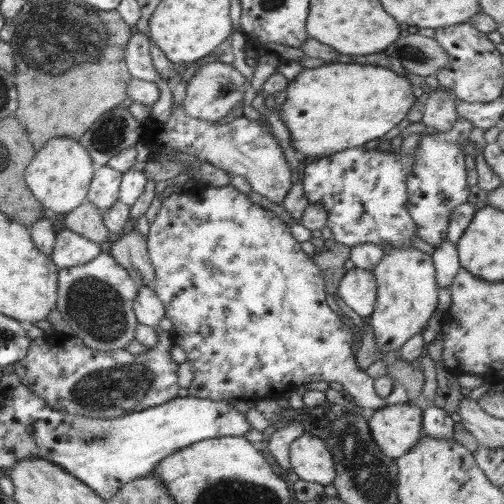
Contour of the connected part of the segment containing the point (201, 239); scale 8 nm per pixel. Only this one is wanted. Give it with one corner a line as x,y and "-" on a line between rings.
199,184
196,188
193,190
184,190
183,192
179,191
179,189
175,189
171,192
170,196
163,199
162,208
160,208
160,212
156,214
156,219
154,222
150,223
150,230
149,235
147,238
147,248
148,248
148,255
150,263
152,264
152,267
154,267
155,270
155,279
152,284
153,291
158,295
158,298
162,301
162,304
165,308
165,314
164,318
170,320
170,322
173,324
172,327
172,335
173,335
173,341
174,345
180,346
184,350
187,356
187,361
192,365
192,370
194,372
194,378
191,382
190,386
188,387
189,396
194,396
196,398
210,398
215,401
227,401
230,400
230,398
238,398
238,399
250,399
250,400
278,400
282,398
284,394
288,394
293,390
296,390
302,384
309,384
311,382
318,382
319,380
324,380
324,382
340,382
340,384
343,385
344,393
346,396
355,402
358,406
360,406
362,409
380,409
384,408
386,405
396,405
396,404
404,404
407,402
407,396
406,391
404,387
401,384
396,384
392,392
389,394
389,396
385,399
382,398
380,395
376,394
373,378
366,374
366,371
363,371
359,368
357,365
356,359
357,357
354,357
354,352
351,348
352,340
355,338
355,335
353,335
353,332
348,328
340,319
340,316
336,314
336,312
333,312
332,309
330,309
330,306
326,304
326,290
325,290
325,280
322,276
320,268
318,268
318,265
314,263
314,258
310,258
304,251
301,249
301,244
298,243
294,237
292,237
291,228
285,224
282,220
280,220
279,216
277,216
274,212
271,212
270,210
266,210
266,208
262,208
262,206
258,206
256,204
253,204
253,202
249,199
248,195
244,195
240,193
236,188
234,188
232,185
224,186
223,188
214,188
214,186
207,186
205,184

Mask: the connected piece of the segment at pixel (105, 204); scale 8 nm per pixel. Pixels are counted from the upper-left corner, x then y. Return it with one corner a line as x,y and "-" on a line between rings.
101,165
94,173
85,201
89,201
100,213
106,213
119,200
119,189
123,173

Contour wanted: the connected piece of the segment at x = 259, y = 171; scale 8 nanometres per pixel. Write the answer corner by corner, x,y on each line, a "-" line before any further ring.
183,105
171,106
170,118
166,122
152,122
147,118
148,128
142,136
154,152
173,150
181,154
191,154
198,160
204,160
228,174
242,176
250,183
252,191
266,197
270,202
282,204
286,194
290,192
292,173
285,161
282,147
263,122
248,117
236,117
226,124
200,121
192,118

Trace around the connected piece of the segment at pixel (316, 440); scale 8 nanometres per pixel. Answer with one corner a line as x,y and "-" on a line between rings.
300,435
292,441
289,446
289,458
291,470
294,470
295,479
306,480
306,482
318,482
318,484
330,484
335,477
334,459
328,450
325,442
322,442
320,435

